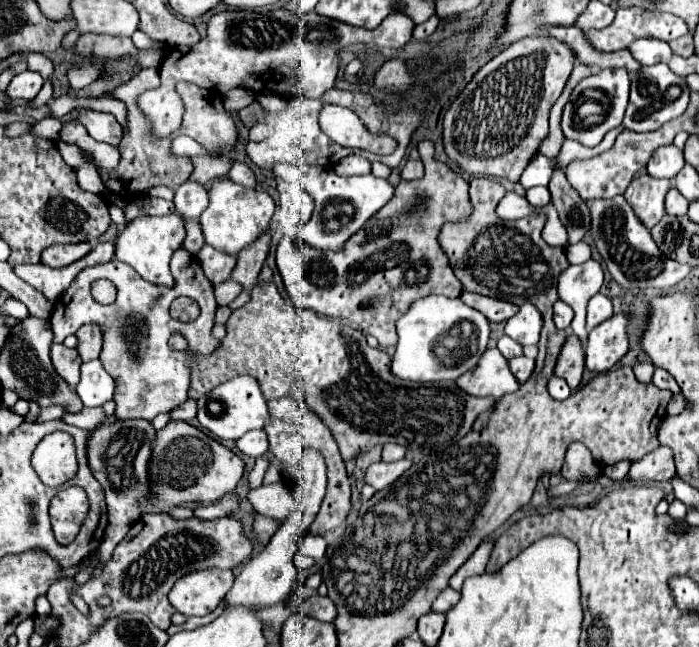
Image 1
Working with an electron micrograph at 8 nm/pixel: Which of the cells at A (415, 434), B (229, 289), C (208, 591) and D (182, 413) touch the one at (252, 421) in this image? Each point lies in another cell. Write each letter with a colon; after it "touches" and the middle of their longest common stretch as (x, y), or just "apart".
A: touches (234, 377)
B: apart
C: apart
D: touches (197, 408)

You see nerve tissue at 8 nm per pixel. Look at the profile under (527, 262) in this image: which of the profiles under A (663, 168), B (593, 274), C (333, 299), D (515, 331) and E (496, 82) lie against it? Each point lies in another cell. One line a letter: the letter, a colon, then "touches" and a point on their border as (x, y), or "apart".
A: apart
B: touches (557, 277)
C: touches (456, 222)
D: touches (529, 303)
E: touches (489, 176)

